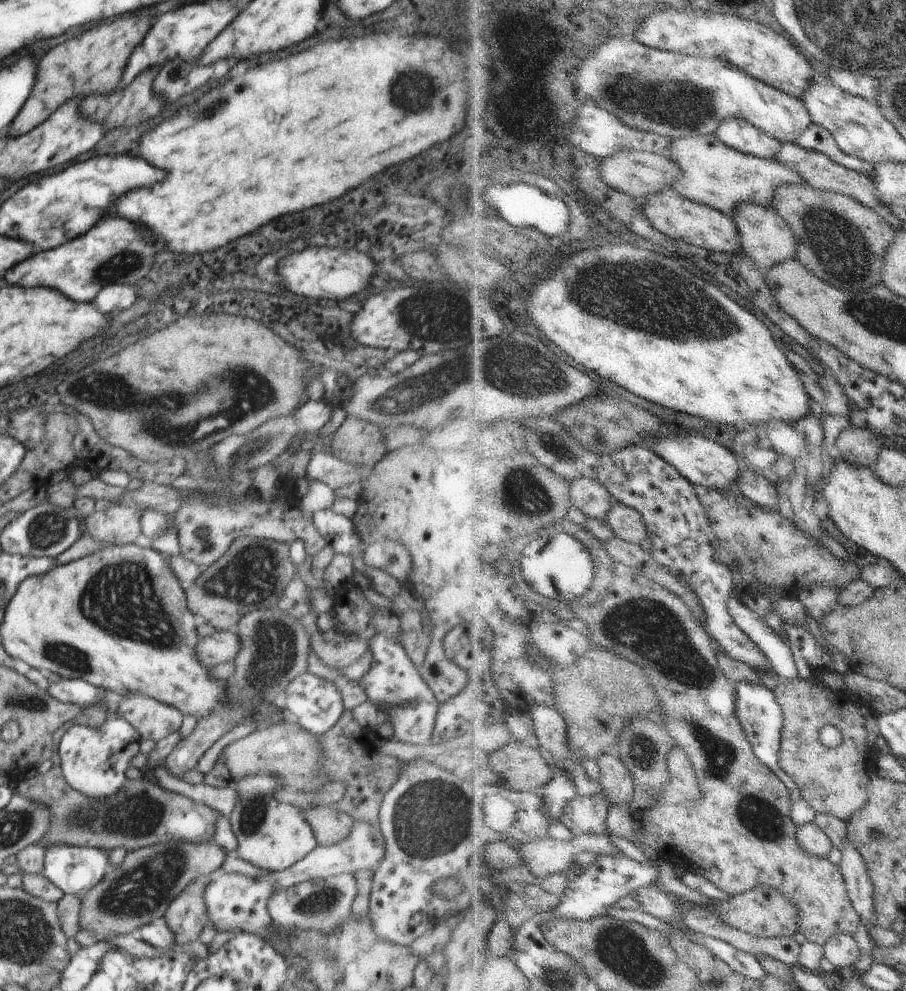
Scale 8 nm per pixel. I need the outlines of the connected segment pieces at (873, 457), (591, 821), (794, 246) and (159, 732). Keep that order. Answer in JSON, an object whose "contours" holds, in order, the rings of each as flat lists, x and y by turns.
{"contours":[[[850,427,838,439,835,457,848,461,857,469,872,469,886,448,883,438,871,429,859,428,854,432,854,428]],[[604,793,578,795,566,805,560,820,577,835,609,832,608,817,614,804]],[[744,203,734,218,741,230,746,254,752,257,763,271,769,271,786,261,798,260,799,242,795,230,778,210,756,203]],[[127,693,122,698,118,715,126,719,141,734,142,739,152,740,152,742,157,743,159,740,180,730,183,714,177,708,140,693]]]}

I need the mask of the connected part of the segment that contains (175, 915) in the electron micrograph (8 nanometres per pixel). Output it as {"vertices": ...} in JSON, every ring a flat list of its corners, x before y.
{"vertices":[[211,877,194,879,168,905,163,918,175,934,177,946,198,939,202,929,210,921,205,892]]}

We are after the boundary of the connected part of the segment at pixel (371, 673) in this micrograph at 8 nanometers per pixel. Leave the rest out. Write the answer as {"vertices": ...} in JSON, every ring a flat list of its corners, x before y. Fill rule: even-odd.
{"vertices":[[375,608,375,612,370,612,366,620,378,629,378,633,370,639,372,664,359,680,367,699,379,708,379,712,385,711,385,720,392,724,395,740,408,744,429,743,440,703,396,639,398,632,402,631,398,616]]}

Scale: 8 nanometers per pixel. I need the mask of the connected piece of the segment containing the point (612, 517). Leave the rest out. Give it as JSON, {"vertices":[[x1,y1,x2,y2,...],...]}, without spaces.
{"vertices":[[617,496,612,497,612,502,607,520,620,539,639,545,649,538,645,516,638,509,629,507]]}

